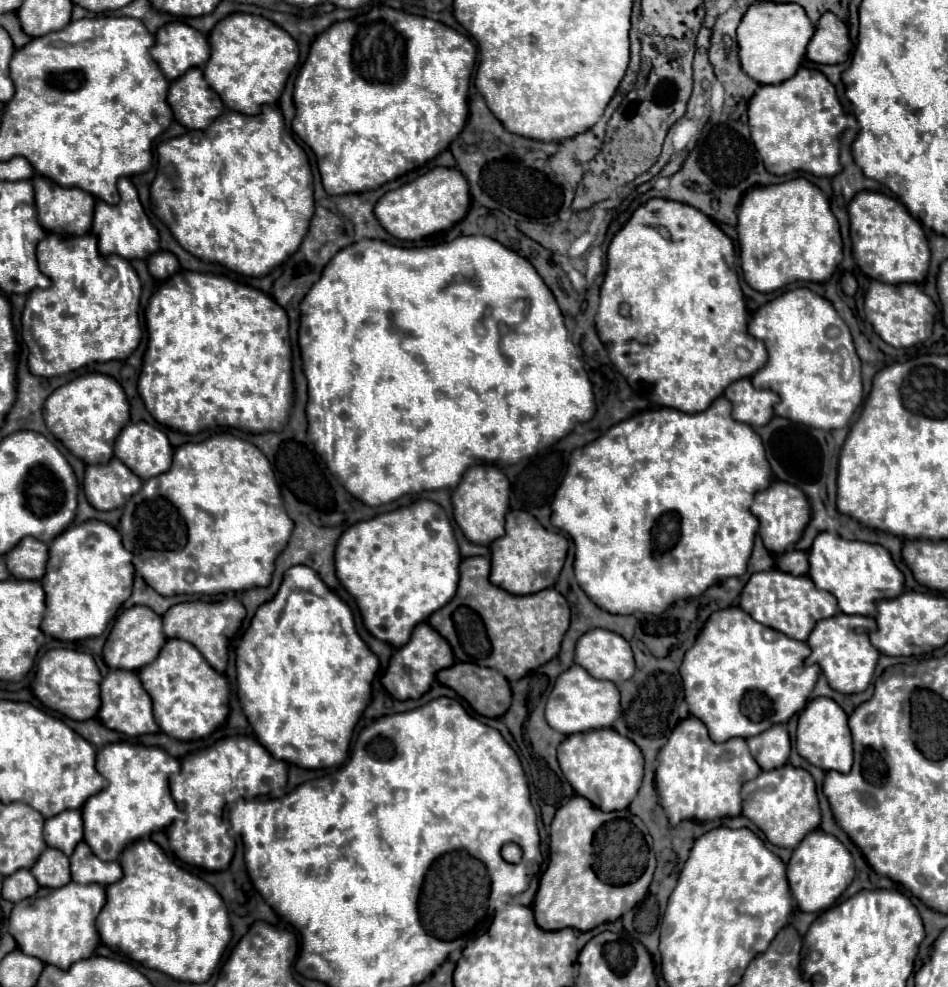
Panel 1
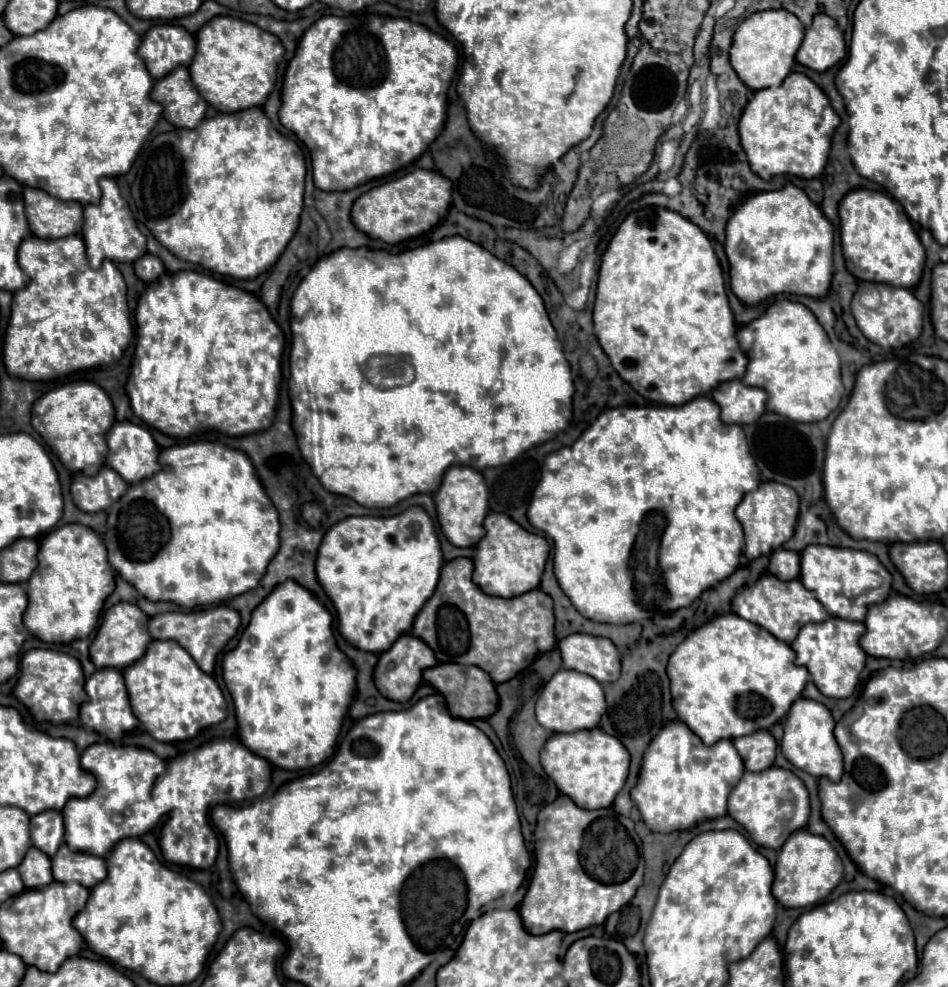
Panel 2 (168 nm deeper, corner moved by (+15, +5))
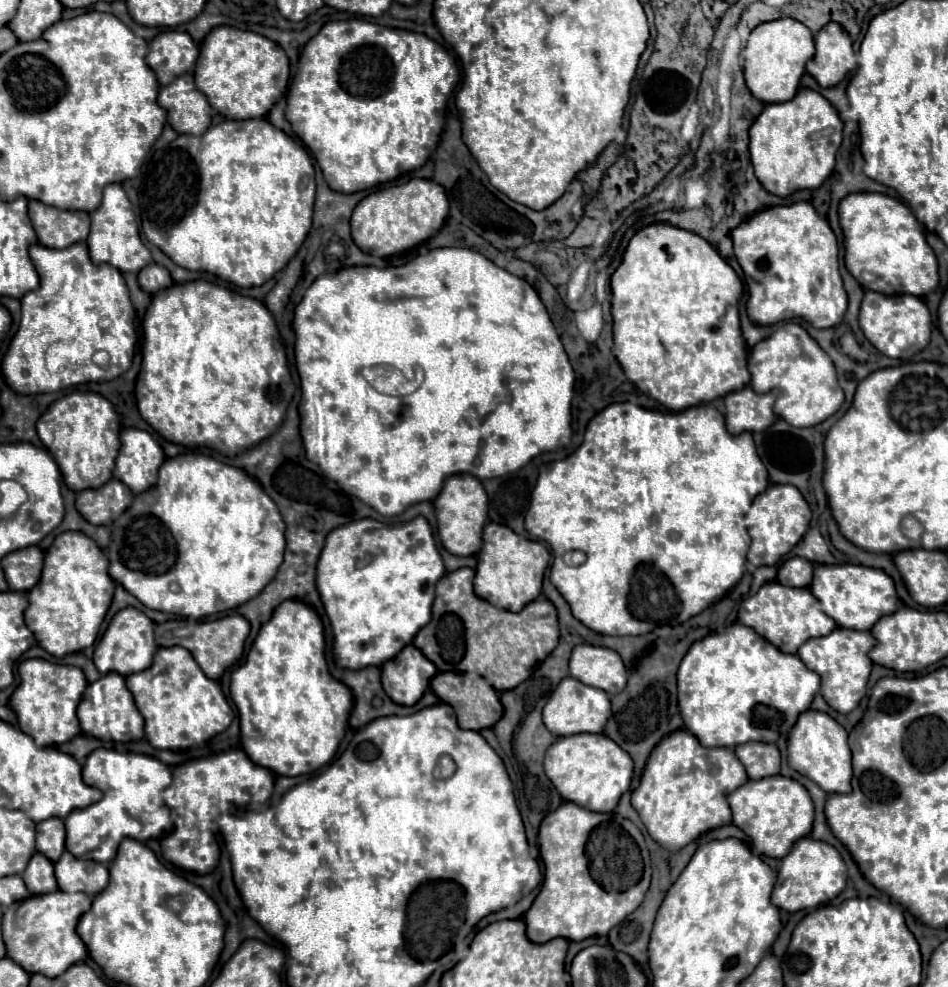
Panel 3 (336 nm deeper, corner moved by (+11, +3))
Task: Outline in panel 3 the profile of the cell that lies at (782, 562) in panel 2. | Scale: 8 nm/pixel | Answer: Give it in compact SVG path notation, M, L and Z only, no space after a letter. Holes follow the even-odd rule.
M803 557L787 559L777 575L777 581L785 583L787 587L809 587L811 579L813 579L813 563Z

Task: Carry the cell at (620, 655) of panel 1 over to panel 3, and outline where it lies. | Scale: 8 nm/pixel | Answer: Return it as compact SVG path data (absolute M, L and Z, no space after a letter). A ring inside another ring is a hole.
M577 645L569 661L571 677L589 685L603 689L609 695L621 693L627 685L627 669L613 649Z

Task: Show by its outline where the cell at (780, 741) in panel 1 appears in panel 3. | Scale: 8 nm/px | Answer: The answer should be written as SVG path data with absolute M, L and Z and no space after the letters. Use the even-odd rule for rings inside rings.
M745 743L735 749L735 755L747 769L749 779L763 779L779 773L781 757L773 743Z

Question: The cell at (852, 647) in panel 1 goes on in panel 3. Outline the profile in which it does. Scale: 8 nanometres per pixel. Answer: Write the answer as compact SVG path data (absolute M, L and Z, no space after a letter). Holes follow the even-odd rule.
M837 627L833 633L817 639L809 639L799 649L801 661L821 677L821 695L827 705L839 713L853 711L867 693L867 681L871 673L871 659L867 653L873 649L873 635L869 631L853 631Z

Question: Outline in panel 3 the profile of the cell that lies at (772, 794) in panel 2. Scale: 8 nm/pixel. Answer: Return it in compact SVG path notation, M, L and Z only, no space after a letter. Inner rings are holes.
M775 775L759 781L747 781L729 795L729 807L733 811L733 825L751 839L753 849L759 855L781 859L797 839L811 833L813 801L807 789L795 779Z

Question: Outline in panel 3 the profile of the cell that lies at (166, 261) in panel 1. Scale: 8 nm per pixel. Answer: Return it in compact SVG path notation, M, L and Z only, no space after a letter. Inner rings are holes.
M151 263L151 265L143 267L137 277L139 277L139 287L143 291L151 293L151 295L157 293L157 291L161 291L161 289L165 289L165 287L173 285L173 279L171 279L169 271L165 267L157 265L157 263Z

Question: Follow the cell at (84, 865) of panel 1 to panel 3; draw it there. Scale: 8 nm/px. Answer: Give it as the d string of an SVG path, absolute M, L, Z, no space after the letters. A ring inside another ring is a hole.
M65 851L55 863L55 877L61 891L83 891L93 897L105 889L105 883L109 881L109 871L103 863L83 861Z

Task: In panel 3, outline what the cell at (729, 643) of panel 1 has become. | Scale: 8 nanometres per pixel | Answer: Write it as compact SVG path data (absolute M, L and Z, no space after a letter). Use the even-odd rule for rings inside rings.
M733 623L723 633L707 635L691 645L679 665L677 687L679 711L687 731L691 731L703 747L737 747L749 741L775 743L783 731L787 735L793 723L797 723L797 715L807 711L813 697L819 693L819 675L809 671L797 655L781 653L751 627Z

